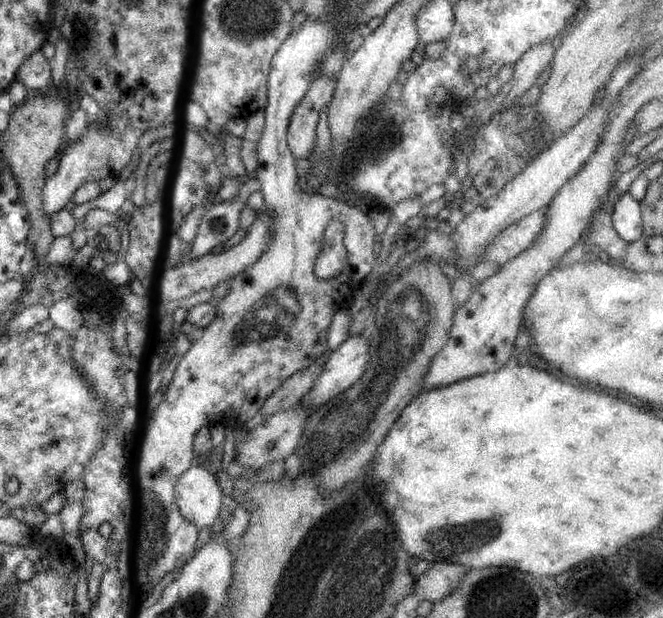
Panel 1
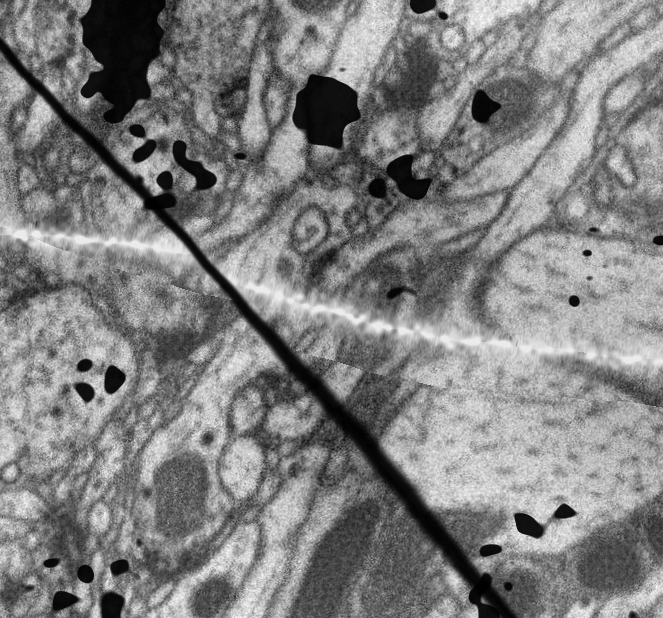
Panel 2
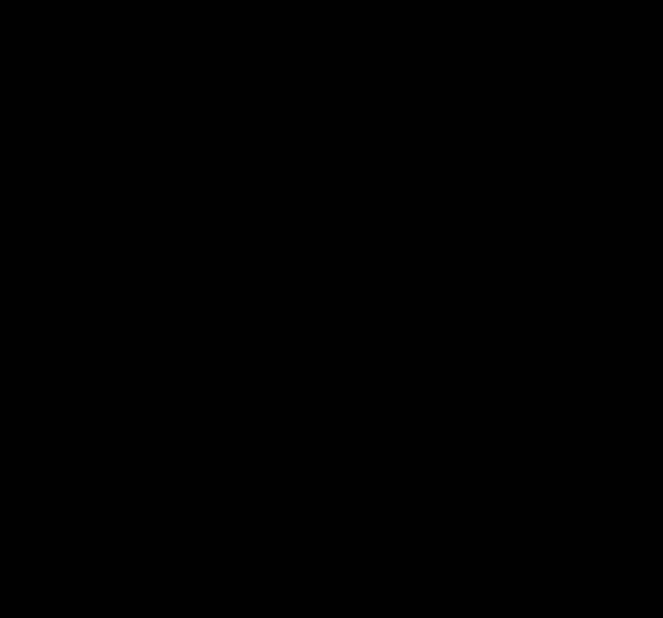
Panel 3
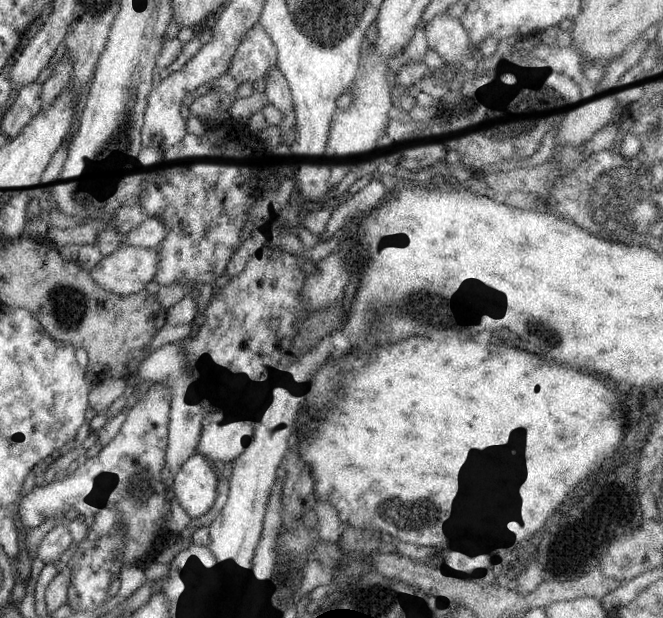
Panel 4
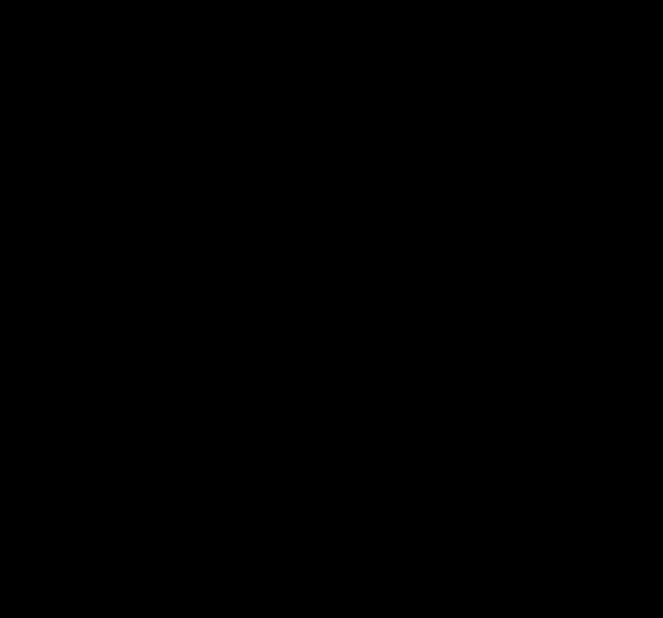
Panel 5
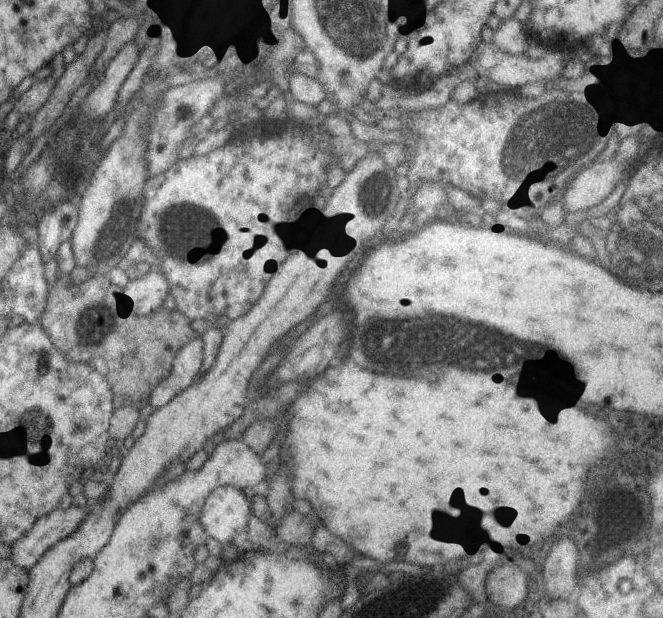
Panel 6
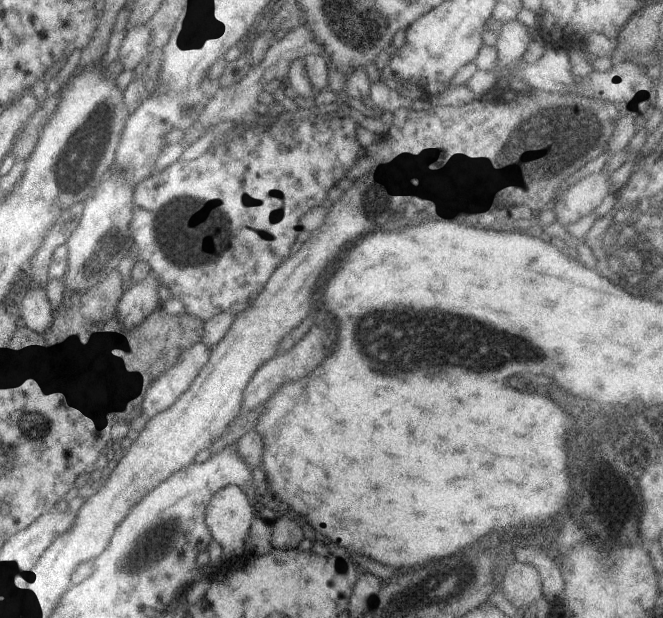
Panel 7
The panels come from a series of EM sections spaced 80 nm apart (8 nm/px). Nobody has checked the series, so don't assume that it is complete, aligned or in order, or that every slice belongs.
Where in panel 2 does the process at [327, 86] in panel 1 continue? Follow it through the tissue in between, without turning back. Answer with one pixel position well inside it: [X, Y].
[275, 102]

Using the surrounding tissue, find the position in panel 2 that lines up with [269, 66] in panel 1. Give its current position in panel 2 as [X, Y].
[250, 47]

